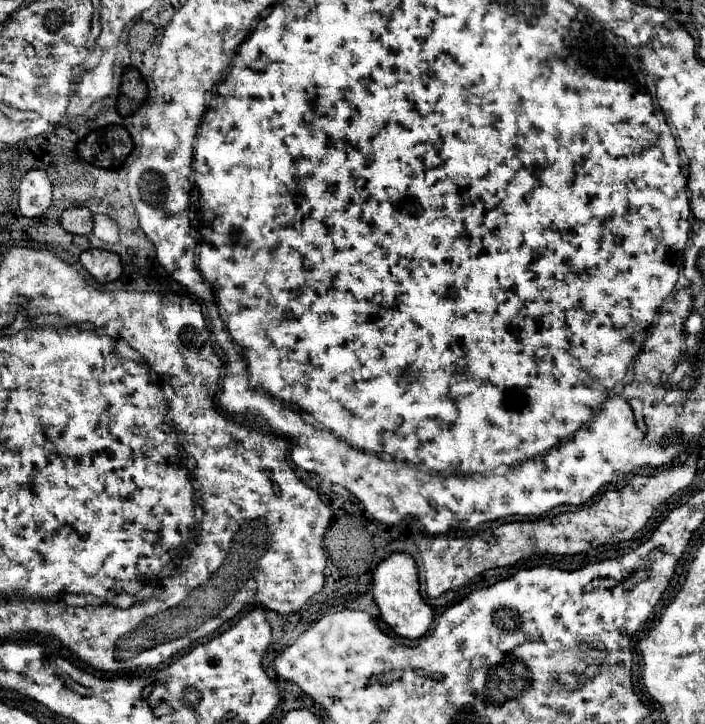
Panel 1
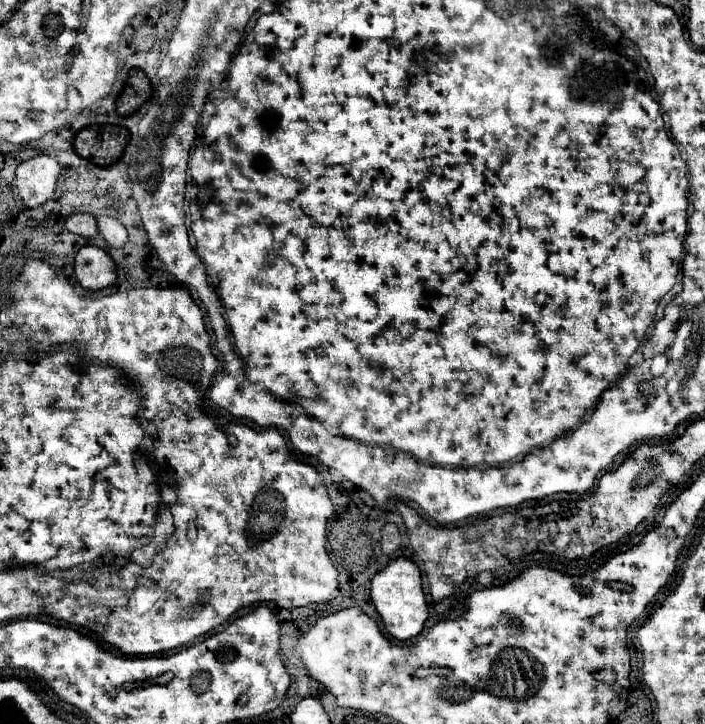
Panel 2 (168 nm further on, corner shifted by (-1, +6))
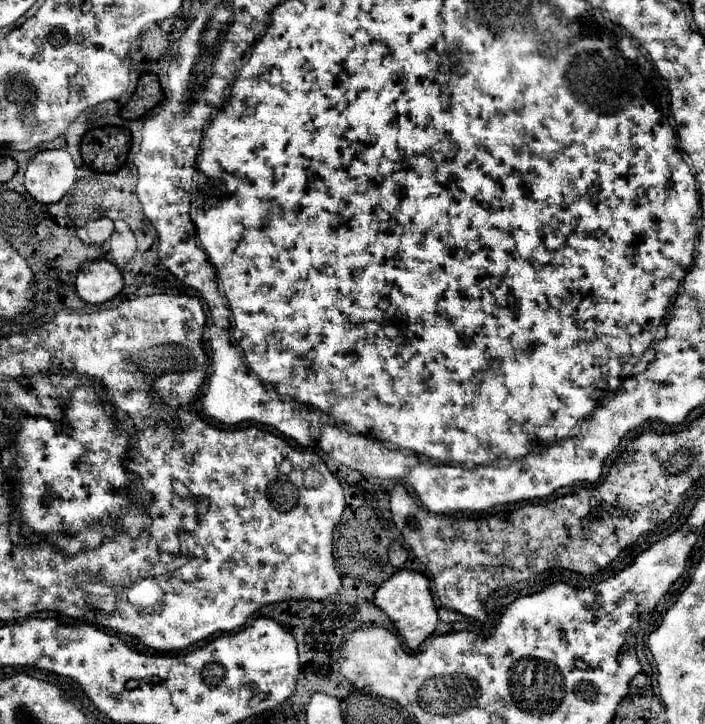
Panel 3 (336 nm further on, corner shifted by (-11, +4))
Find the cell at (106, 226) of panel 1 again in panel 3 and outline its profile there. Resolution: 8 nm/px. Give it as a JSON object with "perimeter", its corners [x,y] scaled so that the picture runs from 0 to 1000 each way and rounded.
{"perimeter":[[[174,304],[163,307],[163,320],[160,320],[155,337],[157,337],[157,354],[160,354],[157,362],[166,370],[174,370],[189,356],[189,351],[194,345],[191,326],[189,326],[186,315]]]}

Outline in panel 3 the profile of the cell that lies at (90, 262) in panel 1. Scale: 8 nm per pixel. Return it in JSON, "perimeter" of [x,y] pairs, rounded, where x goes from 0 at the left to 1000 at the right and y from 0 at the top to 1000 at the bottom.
{"perimeter":[[[152,359],[121,362],[109,378],[109,409],[123,420],[146,420],[174,398],[172,376]]]}

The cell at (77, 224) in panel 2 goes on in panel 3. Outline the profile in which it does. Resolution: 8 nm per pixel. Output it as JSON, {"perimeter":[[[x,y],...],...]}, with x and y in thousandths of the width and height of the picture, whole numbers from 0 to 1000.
{"perimeter":[[[140,301],[140,304],[123,307],[118,315],[112,315],[109,326],[121,337],[146,337],[149,331],[155,331],[157,320],[160,320],[160,304]]]}

